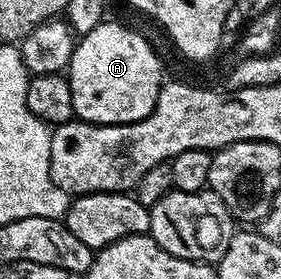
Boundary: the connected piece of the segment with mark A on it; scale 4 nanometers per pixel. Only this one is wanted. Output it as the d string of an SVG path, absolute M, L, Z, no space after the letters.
M109 19L82 35L75 44L68 66L68 80L75 118L88 121L91 125L131 125L133 121L143 121L156 107L158 92L164 84L162 65L153 47L136 30L126 25L117 25Z

